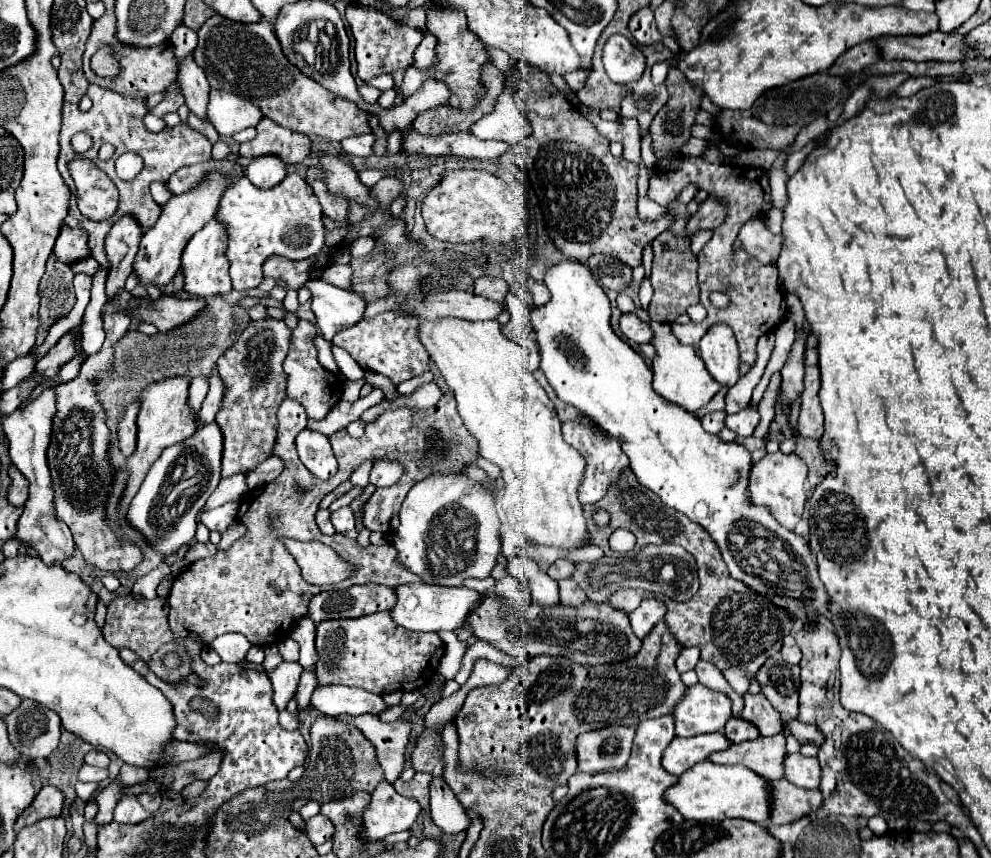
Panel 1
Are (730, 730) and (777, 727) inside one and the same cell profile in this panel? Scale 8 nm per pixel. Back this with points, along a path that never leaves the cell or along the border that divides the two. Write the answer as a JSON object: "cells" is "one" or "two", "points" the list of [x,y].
{"cells":"two","points":[[740,717],[742,719],[748,720],[750,723],[753,723],[754,727],[757,727],[758,731],[762,735]]}

